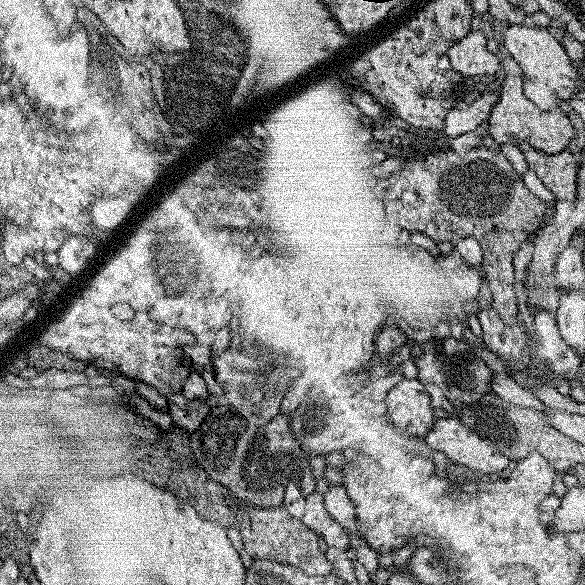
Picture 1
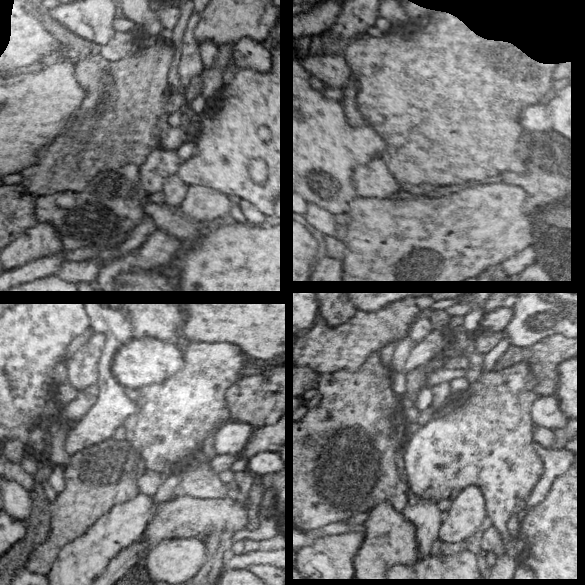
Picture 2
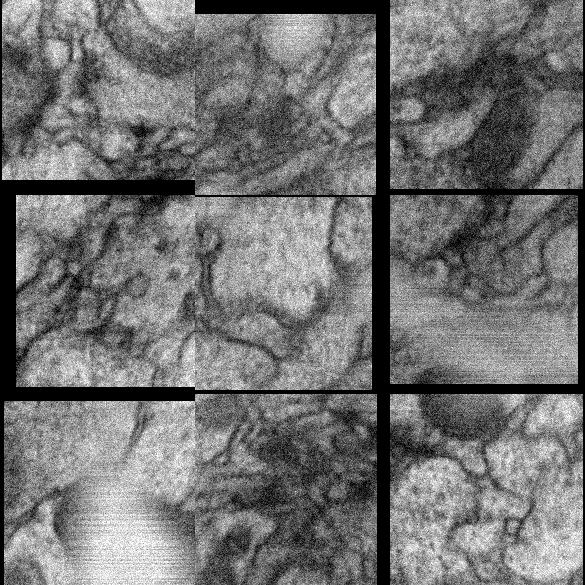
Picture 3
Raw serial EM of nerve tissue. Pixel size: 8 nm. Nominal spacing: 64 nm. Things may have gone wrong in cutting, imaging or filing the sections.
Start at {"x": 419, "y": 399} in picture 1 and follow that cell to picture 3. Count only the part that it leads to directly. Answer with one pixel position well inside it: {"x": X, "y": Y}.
{"x": 368, "y": 170}

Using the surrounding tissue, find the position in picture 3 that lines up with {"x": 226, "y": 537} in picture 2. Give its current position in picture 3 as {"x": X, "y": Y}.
{"x": 540, "y": 304}

